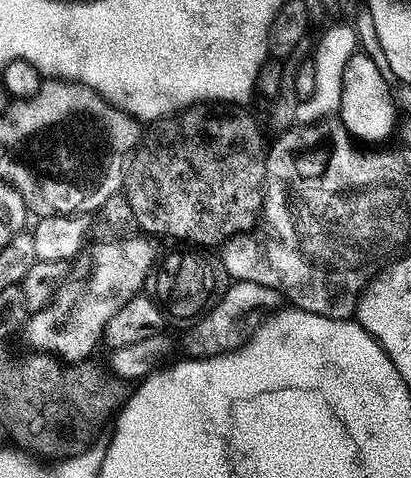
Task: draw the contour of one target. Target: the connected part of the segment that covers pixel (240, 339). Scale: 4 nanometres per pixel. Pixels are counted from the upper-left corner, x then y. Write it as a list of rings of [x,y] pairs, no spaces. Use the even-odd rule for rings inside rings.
[[[232,281],[224,289],[223,299],[216,302],[183,338],[183,350],[188,359],[215,358],[228,350],[237,350],[254,334],[260,322],[280,305],[281,296],[265,284]],[[279,302],[279,303],[278,303]]]

